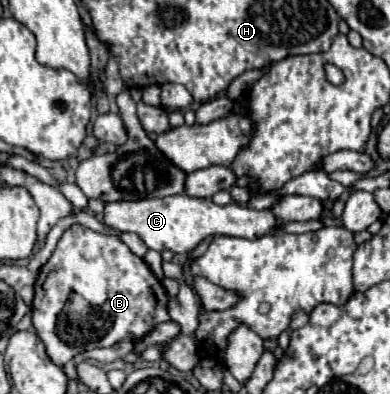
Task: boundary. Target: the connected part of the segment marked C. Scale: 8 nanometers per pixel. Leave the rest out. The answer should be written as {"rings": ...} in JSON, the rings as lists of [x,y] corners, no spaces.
{"rings":[[[186,194],[166,196],[166,198],[146,198],[146,200],[118,200],[104,204],[104,224],[116,232],[134,232],[152,250],[172,250],[176,254],[186,254],[194,250],[204,238],[212,234],[258,238],[270,234],[280,220],[274,218],[270,210],[254,210],[230,202],[218,206],[210,198],[192,198]]]}

